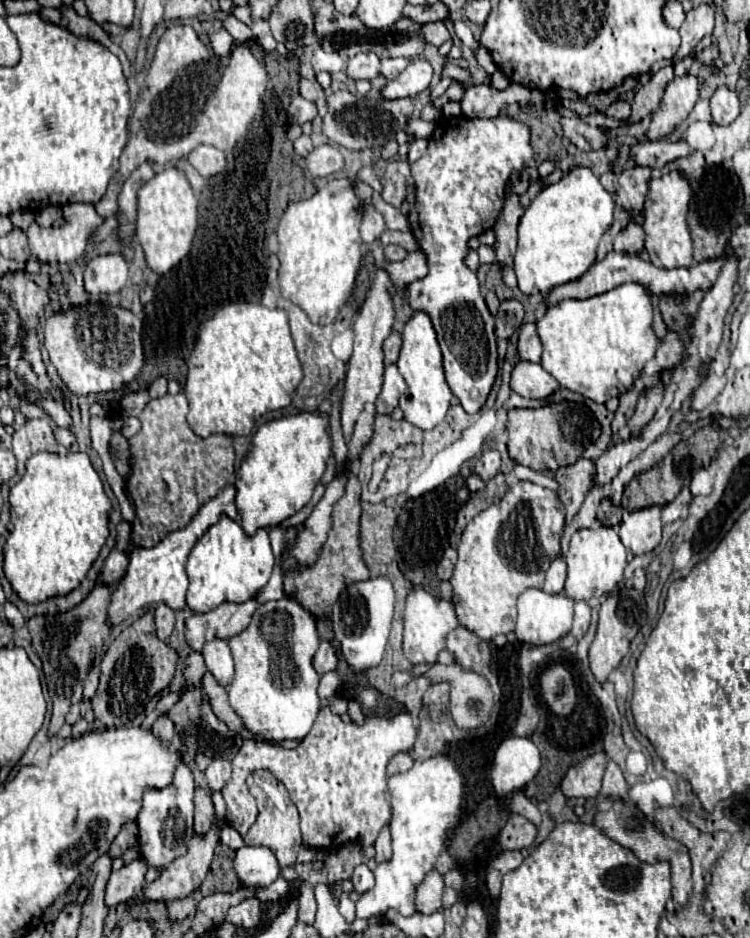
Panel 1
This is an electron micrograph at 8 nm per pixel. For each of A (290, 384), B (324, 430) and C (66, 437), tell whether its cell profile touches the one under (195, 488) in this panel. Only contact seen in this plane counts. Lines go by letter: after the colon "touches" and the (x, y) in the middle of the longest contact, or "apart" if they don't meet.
A: touches (192, 429)
B: touches (235, 473)
C: apart

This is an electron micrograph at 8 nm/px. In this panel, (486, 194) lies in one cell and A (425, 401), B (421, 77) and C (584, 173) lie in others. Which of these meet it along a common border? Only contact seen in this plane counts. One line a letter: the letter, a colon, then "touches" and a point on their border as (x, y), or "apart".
A: touches (440, 351)
B: apart
C: apart

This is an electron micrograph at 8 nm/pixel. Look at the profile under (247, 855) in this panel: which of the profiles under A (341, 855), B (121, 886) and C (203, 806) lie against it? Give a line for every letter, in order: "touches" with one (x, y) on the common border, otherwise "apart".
A: apart
B: apart
C: apart

